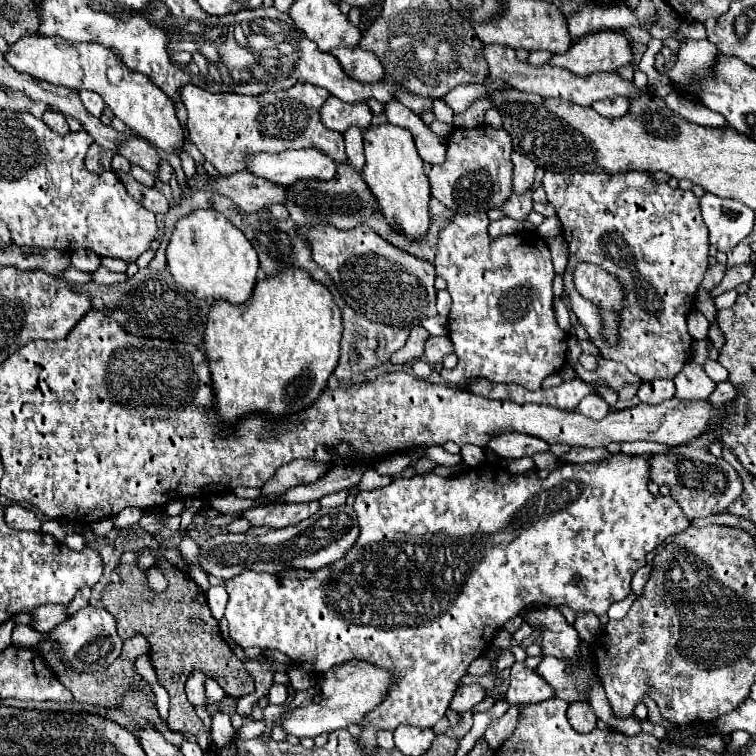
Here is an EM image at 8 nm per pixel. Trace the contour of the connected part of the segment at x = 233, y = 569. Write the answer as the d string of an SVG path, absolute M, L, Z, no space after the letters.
M342 504L336 508L320 508L314 516L286 528L250 528L244 534L218 534L200 548L200 562L204 572L216 578L230 580L240 568L268 574L282 574L286 570L320 570L344 558L358 540L358 520L352 506Z

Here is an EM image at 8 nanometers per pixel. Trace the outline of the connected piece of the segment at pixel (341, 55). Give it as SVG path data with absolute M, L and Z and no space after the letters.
M336 48L330 54L334 54L344 72L358 82L374 84L384 78L384 68L374 52L362 48Z

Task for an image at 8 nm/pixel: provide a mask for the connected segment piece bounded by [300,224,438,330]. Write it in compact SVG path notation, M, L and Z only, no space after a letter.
M362 224L352 230L338 230L334 226L300 228L312 246L312 258L334 280L344 302L358 314L372 322L394 328L412 330L424 318L436 316L434 264L416 258L378 236L370 226Z

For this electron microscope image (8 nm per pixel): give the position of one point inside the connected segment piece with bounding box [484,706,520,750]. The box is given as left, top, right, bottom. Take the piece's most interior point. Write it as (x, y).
(500, 730)

